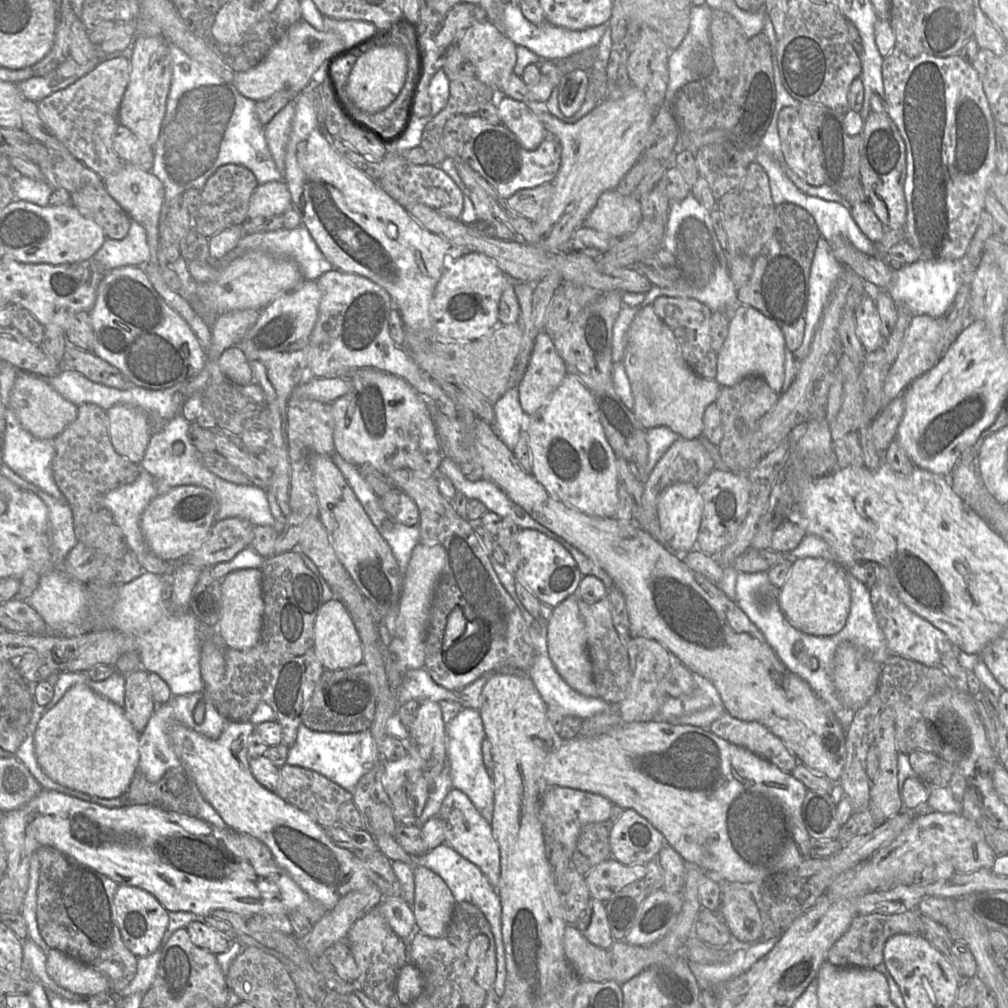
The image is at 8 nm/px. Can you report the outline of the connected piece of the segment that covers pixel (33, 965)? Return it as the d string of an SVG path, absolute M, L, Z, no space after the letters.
M30 939L23 940L22 975L40 982L46 990L50 990L71 1001L86 1001L88 996L79 996L59 985L47 972L47 953Z

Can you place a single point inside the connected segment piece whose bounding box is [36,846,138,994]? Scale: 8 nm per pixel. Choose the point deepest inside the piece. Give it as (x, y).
(75, 904)

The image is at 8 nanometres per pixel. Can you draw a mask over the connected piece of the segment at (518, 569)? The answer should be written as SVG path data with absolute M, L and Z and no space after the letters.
M534 529L520 530L504 566L544 605L552 608L576 594L583 577L577 562L560 542Z

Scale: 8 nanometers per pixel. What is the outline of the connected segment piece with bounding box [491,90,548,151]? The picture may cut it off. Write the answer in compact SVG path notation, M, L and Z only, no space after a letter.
M499 90L493 91L493 101L501 124L513 132L522 147L533 151L547 137L548 131L527 104L514 100Z

